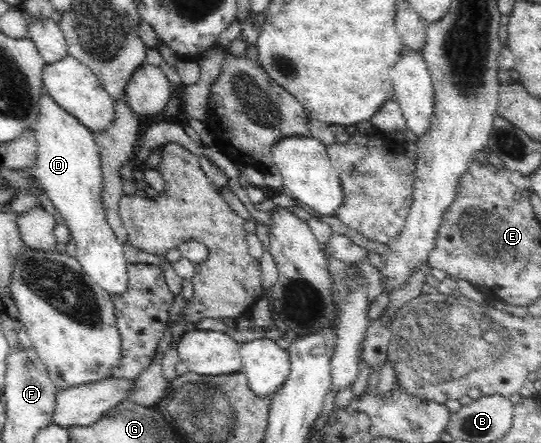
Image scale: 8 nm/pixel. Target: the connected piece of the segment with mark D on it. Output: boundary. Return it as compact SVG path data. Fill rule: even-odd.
M43 92L36 122L38 152L32 170L36 184L52 202L76 246L75 258L82 272L113 298L122 296L129 285L124 246L116 238L104 209L104 177L99 146L78 120L63 112Z

